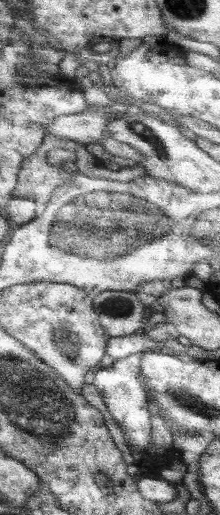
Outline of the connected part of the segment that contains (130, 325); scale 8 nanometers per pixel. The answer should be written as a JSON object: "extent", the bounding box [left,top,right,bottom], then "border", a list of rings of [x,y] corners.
{"extent":[95,290,150,336],"border":[[[107,290],[95,297],[95,307],[101,315],[102,326],[110,336],[136,334],[146,328],[150,308],[133,292]]]}

